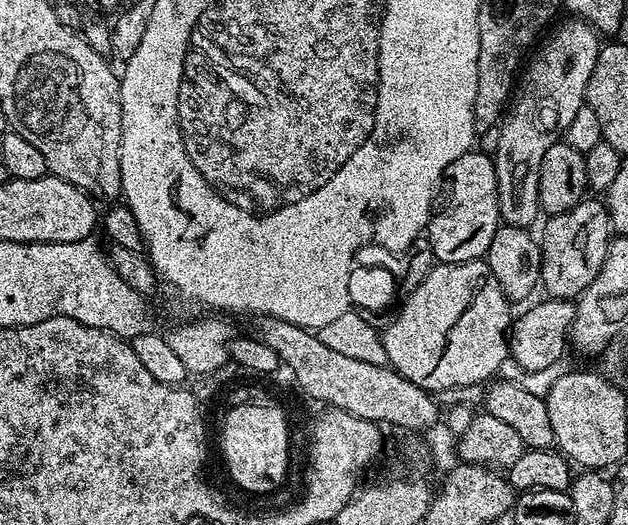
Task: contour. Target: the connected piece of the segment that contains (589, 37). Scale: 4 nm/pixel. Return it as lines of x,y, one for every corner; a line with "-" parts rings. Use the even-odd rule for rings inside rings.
565,17
555,27
544,36
545,44
543,39
524,64
515,94
496,132
497,155
494,154
492,160
497,178
499,213
501,223
511,227
532,228
539,216
539,165
543,165
543,153
559,142
575,113
585,106
587,81
591,81
595,57
599,57
603,46
592,25
576,17

